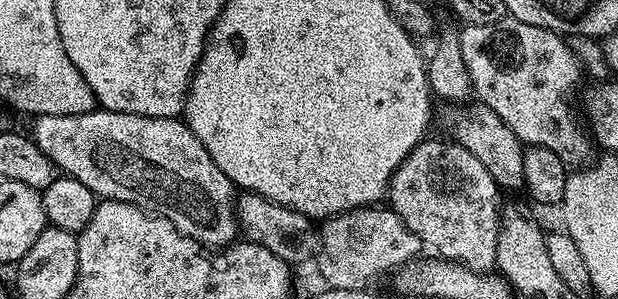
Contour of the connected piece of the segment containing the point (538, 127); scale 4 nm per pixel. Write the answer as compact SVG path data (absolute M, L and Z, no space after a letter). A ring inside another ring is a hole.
M511 18L492 25L465 23L458 33L462 59L479 103L494 110L521 143L549 148L569 165L583 165L589 159L590 140L580 133L564 101L564 94L572 91L580 80L580 60L568 49L569 41L551 28L530 26Z

